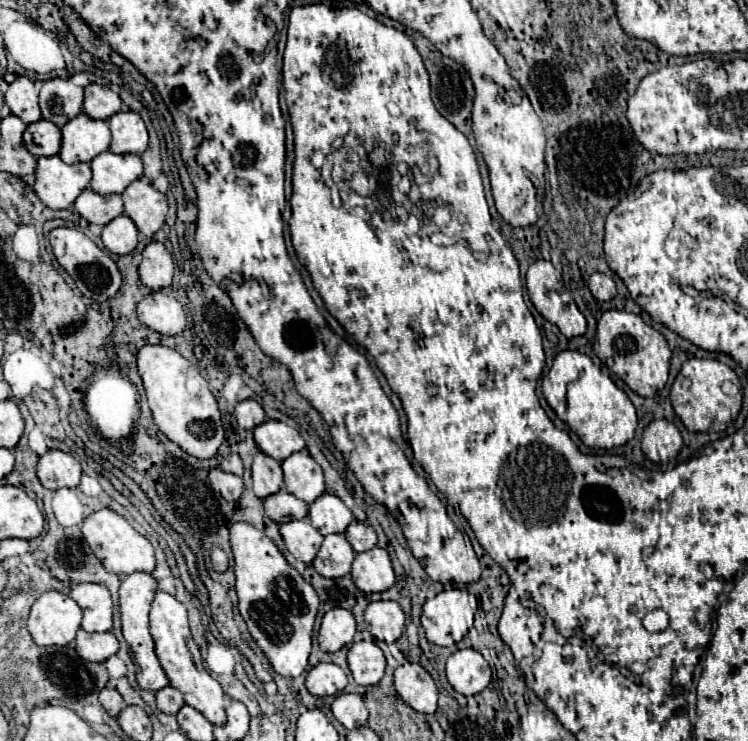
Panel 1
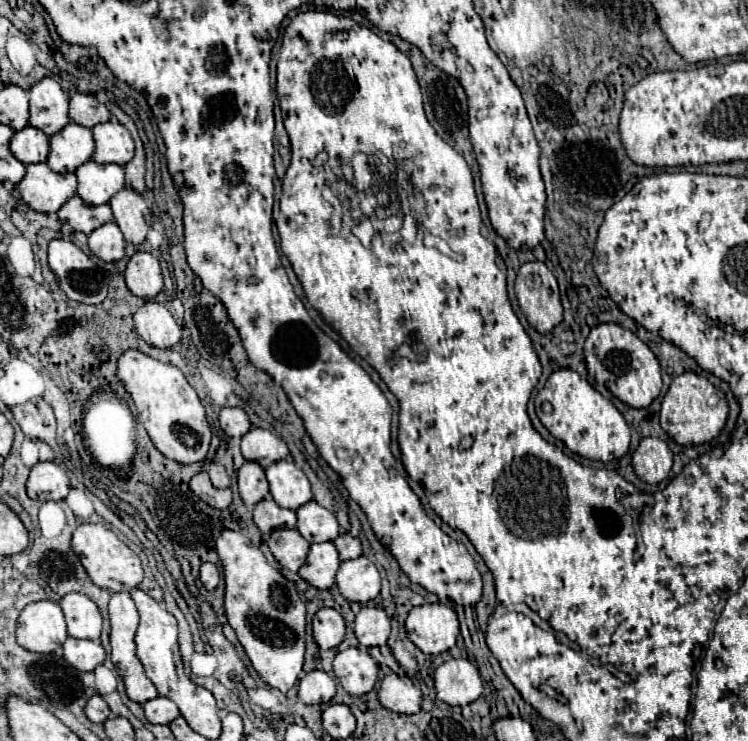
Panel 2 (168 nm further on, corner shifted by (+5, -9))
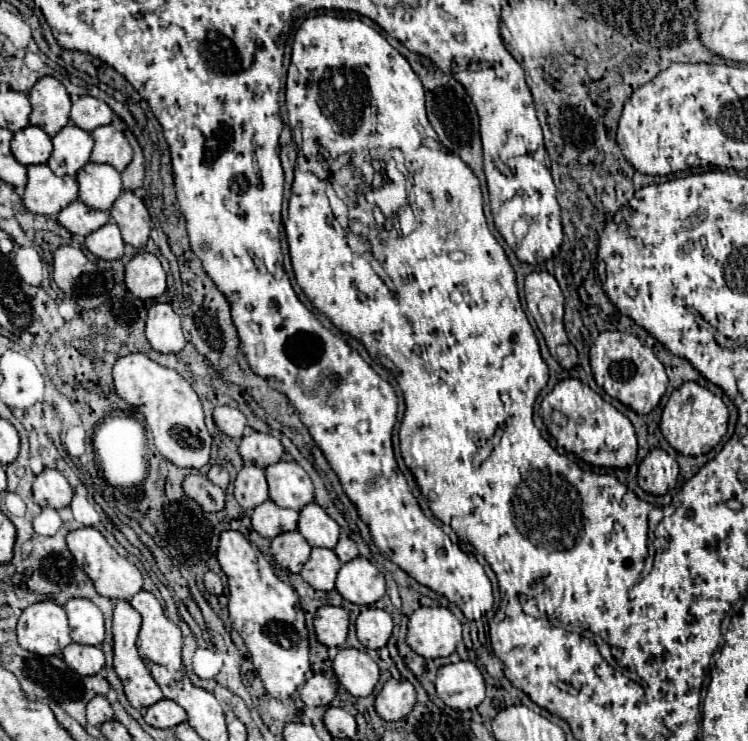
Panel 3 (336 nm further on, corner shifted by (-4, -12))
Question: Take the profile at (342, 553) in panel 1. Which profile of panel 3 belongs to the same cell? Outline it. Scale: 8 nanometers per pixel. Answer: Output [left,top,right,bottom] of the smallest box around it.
[300,548,342,592]

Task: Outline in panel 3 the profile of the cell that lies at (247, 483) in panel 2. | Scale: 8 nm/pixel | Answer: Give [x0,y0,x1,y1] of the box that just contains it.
[234,464,268,510]

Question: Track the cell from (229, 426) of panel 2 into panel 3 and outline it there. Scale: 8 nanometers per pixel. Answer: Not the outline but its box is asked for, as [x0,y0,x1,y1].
[214,406,248,440]

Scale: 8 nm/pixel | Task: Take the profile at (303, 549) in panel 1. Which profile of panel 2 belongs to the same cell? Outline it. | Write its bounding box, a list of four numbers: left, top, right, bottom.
[267,529,309,573]

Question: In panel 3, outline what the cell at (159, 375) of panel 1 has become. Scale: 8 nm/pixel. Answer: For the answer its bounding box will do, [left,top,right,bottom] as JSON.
[114,354,212,468]

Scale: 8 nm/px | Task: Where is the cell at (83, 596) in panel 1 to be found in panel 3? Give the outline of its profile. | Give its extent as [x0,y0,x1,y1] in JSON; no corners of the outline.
[64,598,104,646]

